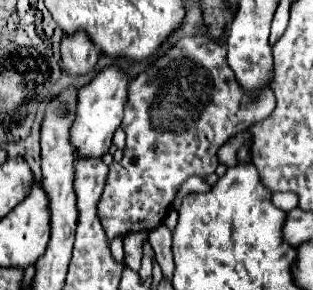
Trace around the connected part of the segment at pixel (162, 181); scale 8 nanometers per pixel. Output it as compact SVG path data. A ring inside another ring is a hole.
M185 35L169 51L151 61L149 67L129 85L129 101L125 105L125 117L121 123L127 133L125 153L119 163L113 161L109 165L107 185L97 205L97 215L105 229L107 241L111 243L115 237L123 237L131 231L149 231L149 219L151 229L161 225L181 183L191 175L205 177L215 173L219 165L217 149L233 135L249 129L255 121L269 117L273 107L273 91L263 87L257 95L245 93L227 63L225 47L205 35Z

